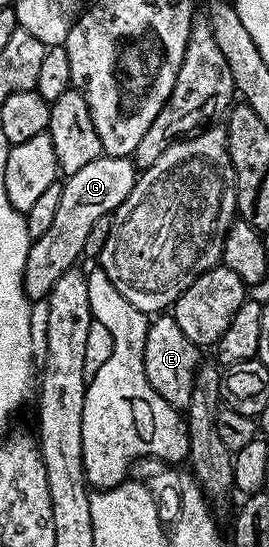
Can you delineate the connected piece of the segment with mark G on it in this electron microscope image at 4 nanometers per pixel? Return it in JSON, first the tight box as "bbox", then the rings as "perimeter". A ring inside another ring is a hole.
{"bbox":[24,154,139,293],"perimeter":[[[103,154],[89,165],[83,165],[78,172],[65,176],[51,223],[43,229],[42,236],[39,239],[37,236],[30,244],[28,266],[24,273],[24,285],[28,293],[34,291],[34,283],[40,282],[42,275],[46,281],[55,283],[60,281],[60,277],[64,277],[64,273],[72,270],[72,265],[77,264],[74,262],[83,258],[84,241],[87,240],[92,225],[101,218],[113,216],[118,206],[128,197],[128,193],[132,193],[139,174],[133,158]],[[42,254],[50,258],[47,263]]]}

